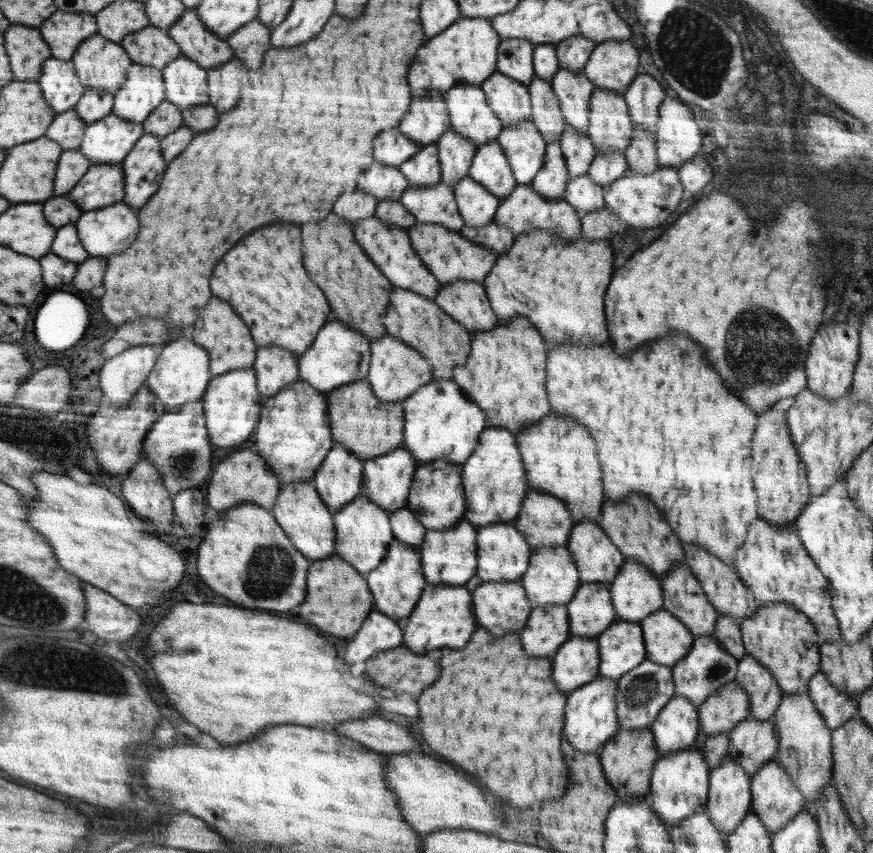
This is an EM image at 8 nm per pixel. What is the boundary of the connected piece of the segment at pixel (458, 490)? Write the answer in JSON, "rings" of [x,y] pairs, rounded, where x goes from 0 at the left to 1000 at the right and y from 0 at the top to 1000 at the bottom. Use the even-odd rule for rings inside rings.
{"rings":[[[499,538],[487,546],[479,545],[477,567],[472,567],[466,581],[465,596],[482,612],[489,621],[512,623],[523,618],[534,603],[534,577],[530,571],[530,545],[513,538]]]}

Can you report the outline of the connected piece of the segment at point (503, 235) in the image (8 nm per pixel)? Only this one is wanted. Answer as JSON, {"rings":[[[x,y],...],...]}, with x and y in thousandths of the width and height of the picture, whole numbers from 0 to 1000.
{"rings":[[[566,258],[549,266],[532,264],[526,272],[529,277],[535,278],[545,286],[566,292],[570,300],[578,297],[585,290],[591,278],[584,267],[570,265]]]}

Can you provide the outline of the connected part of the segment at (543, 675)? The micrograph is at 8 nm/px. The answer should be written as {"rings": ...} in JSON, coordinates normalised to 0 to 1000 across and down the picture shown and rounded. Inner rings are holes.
{"rings":[[[552,735],[536,760],[506,762],[504,778],[509,778],[509,792],[504,792],[504,797],[499,797],[499,802],[495,802],[495,807],[479,818],[481,856],[488,865],[488,872],[497,882],[545,910],[564,931],[573,933],[575,938],[582,936],[584,945],[591,943],[591,947],[600,950],[612,940],[646,933],[653,921],[653,905],[641,882],[648,814],[637,807],[628,771],[605,769],[593,755],[593,743],[580,746],[577,750],[582,750],[577,755],[591,753],[593,762],[570,762],[568,750]],[[557,755],[561,762],[550,762]]]}

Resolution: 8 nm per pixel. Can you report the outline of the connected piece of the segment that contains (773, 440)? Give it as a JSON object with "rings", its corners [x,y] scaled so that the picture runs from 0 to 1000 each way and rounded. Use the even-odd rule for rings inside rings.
{"rings":[[[879,479],[867,488],[866,509],[861,515],[861,551],[868,579],[868,603],[890,618],[908,614],[929,586],[924,551],[908,519],[899,484]]]}

